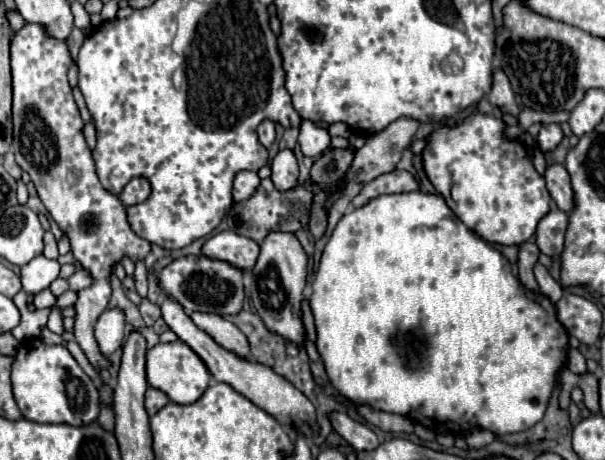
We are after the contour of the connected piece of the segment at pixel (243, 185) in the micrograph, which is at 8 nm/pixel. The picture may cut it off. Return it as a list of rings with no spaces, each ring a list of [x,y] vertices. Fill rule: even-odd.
[[[243,170],[235,176],[235,182],[233,182],[233,200],[235,202],[243,202],[247,198],[251,198],[255,194],[255,188],[259,186],[259,176],[255,172],[249,172],[249,170]]]

